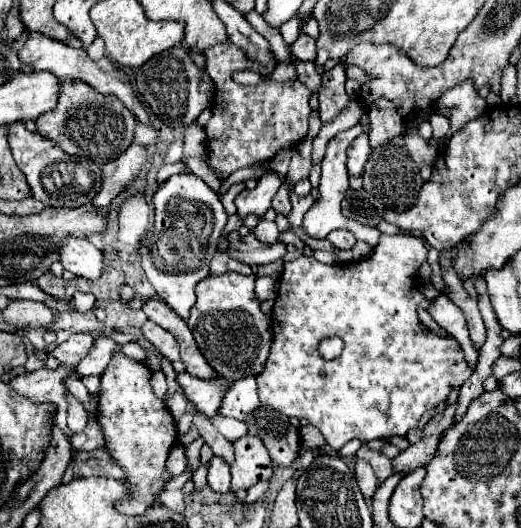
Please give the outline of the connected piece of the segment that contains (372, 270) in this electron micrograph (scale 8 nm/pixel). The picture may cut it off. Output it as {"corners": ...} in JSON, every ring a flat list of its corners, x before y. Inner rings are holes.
{"corners":[[380,235,380,241,376,245,376,249,372,251,370,257,356,261,356,263,338,263,338,265,324,265,320,261,316,261,314,257,298,257,294,261,288,261,284,265,284,273,280,277,278,283,278,297,272,309,272,331,274,331,274,339,272,339,272,349,270,349,270,357,268,363,264,367,264,371,256,377,258,381,258,395,260,395,260,403,264,407,270,407,274,411,280,411,288,417,298,417,298,419,306,419,308,423,312,423,314,427,320,429,320,433,324,435,326,443,334,449,340,451,350,439,360,439,362,443,368,443,372,439,380,439,380,437,390,437,390,435,400,435,404,437,408,433,408,429,420,425,420,419,426,411,438,407,440,403,446,401,446,397,450,395,450,391,458,385,462,385,470,375,472,369,468,367,468,363,464,361,464,353,458,345,458,341,454,337,438,337,432,331,428,331,420,321,418,321,418,307,428,309,430,301,424,299,424,295,418,289,418,281,416,281,416,273,418,267,426,261,428,249,424,245,422,239,414,237,414,235],[328,335,338,335,344,341,344,351,338,359,332,361,324,361,324,357,318,353,318,343,322,339,326,339]]}

